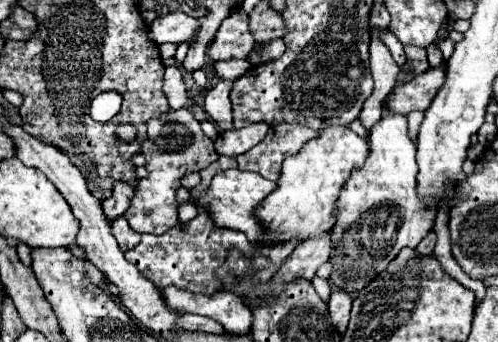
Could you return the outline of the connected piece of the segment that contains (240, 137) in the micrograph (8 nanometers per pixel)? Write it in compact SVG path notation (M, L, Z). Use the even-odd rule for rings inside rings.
M251 123L251 125L243 127L243 129L223 131L215 139L215 151L219 155L237 157L237 155L249 151L259 141L263 141L263 137L267 135L267 131L269 131L267 123Z

